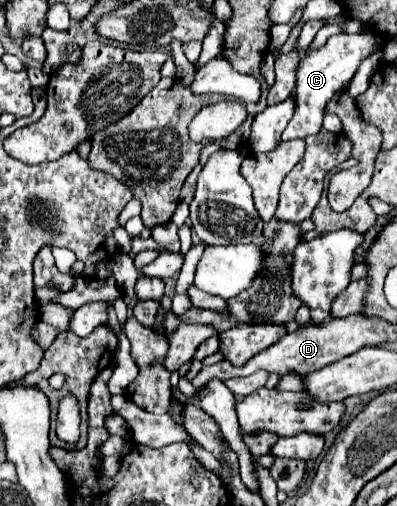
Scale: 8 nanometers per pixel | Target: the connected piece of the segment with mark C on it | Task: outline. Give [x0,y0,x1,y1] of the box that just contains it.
[282,32,380,140]

